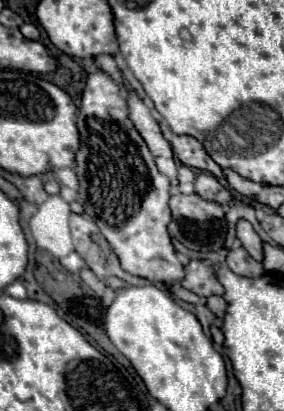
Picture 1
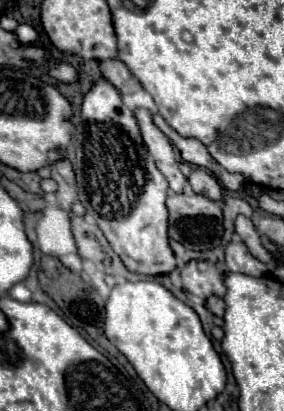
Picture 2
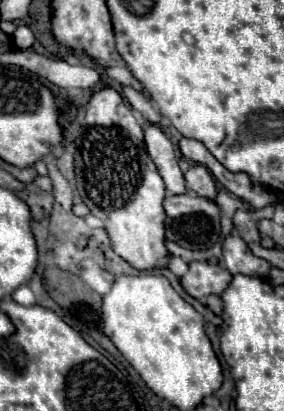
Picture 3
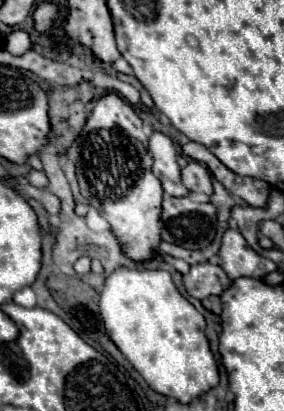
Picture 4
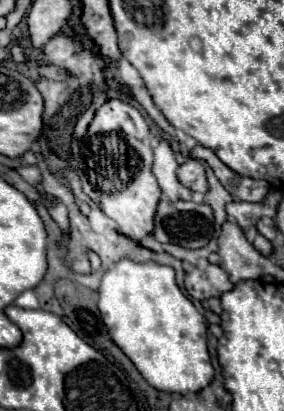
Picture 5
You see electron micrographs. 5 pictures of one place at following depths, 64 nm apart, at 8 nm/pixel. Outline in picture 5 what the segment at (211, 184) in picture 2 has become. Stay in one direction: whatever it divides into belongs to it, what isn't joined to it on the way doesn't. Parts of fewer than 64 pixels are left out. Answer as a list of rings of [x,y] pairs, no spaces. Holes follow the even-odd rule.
[[[188,158],[182,166],[178,166],[178,172],[176,172],[178,180],[190,188],[192,192],[206,192],[208,190],[208,182],[206,182],[206,174],[204,174],[204,166],[194,160],[194,158]]]

